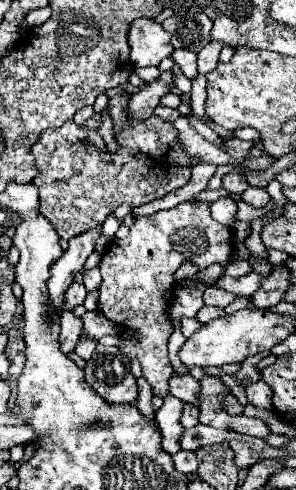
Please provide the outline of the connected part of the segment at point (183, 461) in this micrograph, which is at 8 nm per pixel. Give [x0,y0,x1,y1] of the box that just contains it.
[173,450,197,474]

